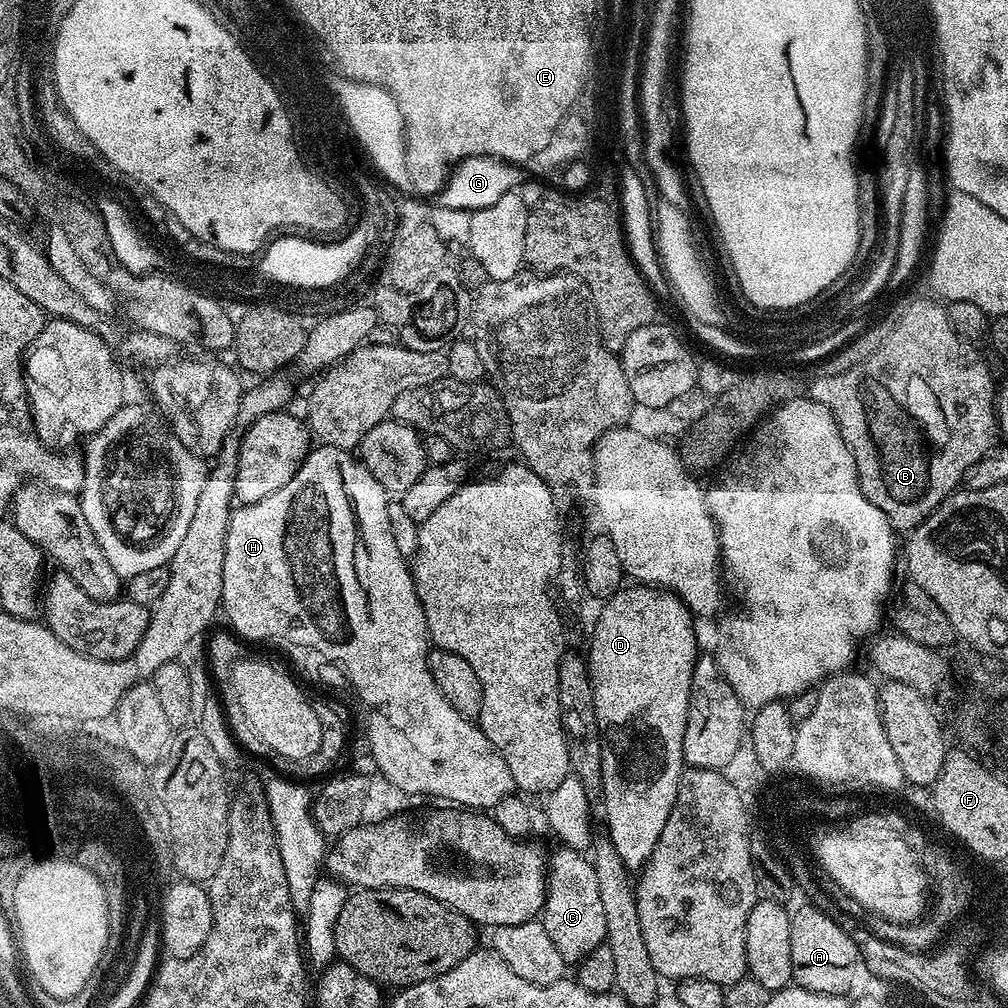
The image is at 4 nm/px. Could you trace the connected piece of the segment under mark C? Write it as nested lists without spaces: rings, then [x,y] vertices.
[[[565,845],[549,855],[548,890],[540,921],[567,965],[574,966],[606,938],[606,917],[593,861]]]

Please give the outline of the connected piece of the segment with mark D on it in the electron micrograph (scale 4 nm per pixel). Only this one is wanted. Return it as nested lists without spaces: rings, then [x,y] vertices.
[[[632,586],[636,588],[621,587],[619,592],[615,592],[607,600],[603,601],[604,609],[596,625],[590,628],[592,634],[592,645],[586,651],[586,661],[588,674],[591,678],[593,688],[594,714],[597,716],[597,724],[600,727],[600,736],[603,740],[601,750],[602,768],[601,780],[604,786],[604,797],[602,809],[604,808],[604,820],[608,823],[607,839],[613,844],[618,857],[629,870],[639,870],[654,854],[654,846],[658,846],[658,838],[662,834],[662,826],[666,826],[666,818],[670,818],[670,810],[676,801],[678,786],[680,785],[680,775],[686,771],[684,755],[682,754],[682,738],[686,734],[686,714],[690,706],[690,686],[692,685],[692,675],[694,666],[698,659],[696,652],[696,628],[692,611],[687,608],[682,601],[672,592],[666,592],[663,588],[653,588],[651,586]]]

